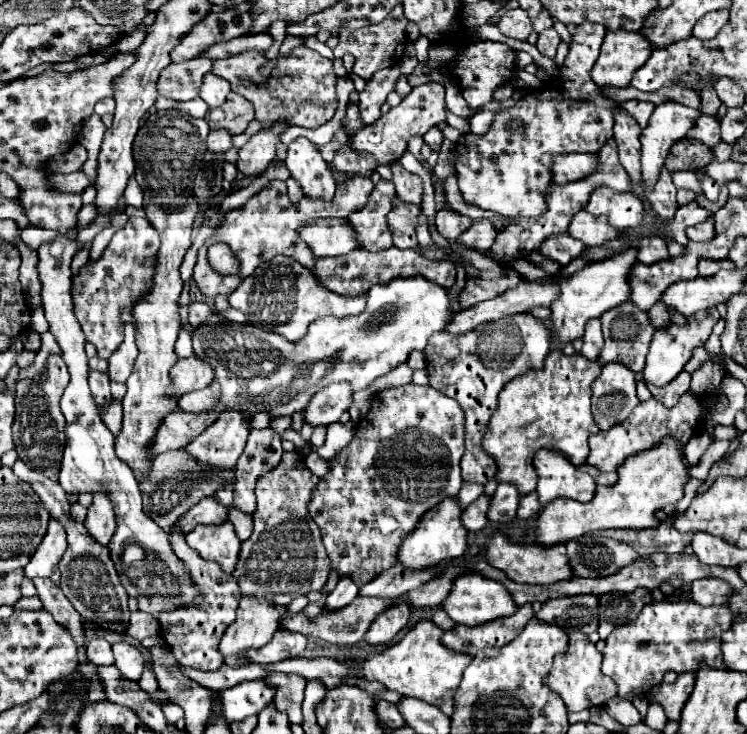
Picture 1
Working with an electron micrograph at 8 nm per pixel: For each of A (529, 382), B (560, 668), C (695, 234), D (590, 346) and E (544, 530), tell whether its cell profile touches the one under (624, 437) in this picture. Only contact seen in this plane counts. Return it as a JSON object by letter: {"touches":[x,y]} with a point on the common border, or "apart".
{"A":{"touches":[588,445]},"B":"apart","C":"apart","D":"apart","E":{"touches":[640,451]}}

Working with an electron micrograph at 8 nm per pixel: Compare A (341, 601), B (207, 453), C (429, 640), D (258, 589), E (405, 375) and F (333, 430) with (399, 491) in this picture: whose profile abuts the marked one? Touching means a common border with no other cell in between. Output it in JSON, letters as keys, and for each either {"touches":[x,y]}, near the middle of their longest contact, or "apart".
{"A":{"touches":[351,581]},"B":"apart","C":"apart","D":{"touches":[317,525]},"E":{"touches":[392,386]},"F":{"touches":[347,443]}}

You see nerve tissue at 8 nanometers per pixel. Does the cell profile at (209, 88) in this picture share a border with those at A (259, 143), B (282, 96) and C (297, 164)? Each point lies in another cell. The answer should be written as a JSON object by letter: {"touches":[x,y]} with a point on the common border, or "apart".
{"A":"apart","B":{"touches":[222,78]},"C":"apart"}

